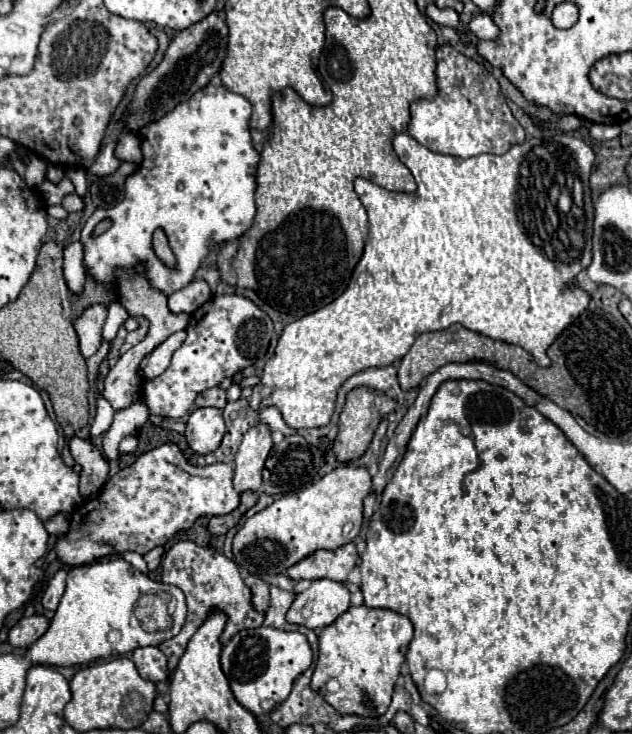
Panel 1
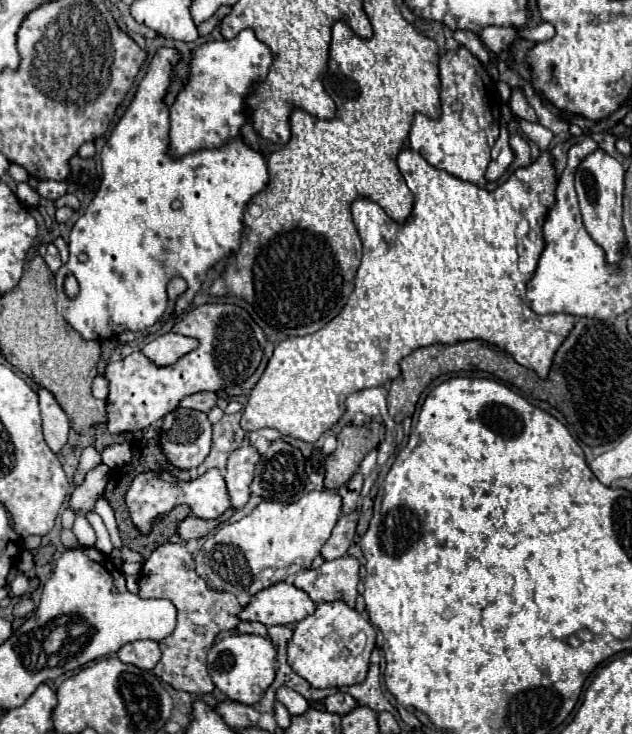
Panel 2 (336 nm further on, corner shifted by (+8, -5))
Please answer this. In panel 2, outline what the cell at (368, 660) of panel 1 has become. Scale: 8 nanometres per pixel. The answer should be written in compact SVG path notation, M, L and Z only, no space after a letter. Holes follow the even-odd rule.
M324 601L318 603L314 613L306 615L302 621L298 621L292 629L292 637L288 639L288 663L290 667L304 677L312 687L342 687L342 685L354 685L362 683L368 673L370 665L370 653L376 645L376 629L370 625L370 621L360 615L356 609L348 607L344 601ZM364 631L366 633L366 645L360 655L356 657L344 657L342 641L332 637L352 637L354 633Z

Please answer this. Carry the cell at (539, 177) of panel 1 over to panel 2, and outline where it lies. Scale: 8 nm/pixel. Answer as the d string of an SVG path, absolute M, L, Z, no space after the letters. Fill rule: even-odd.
M404 149L398 155L398 167L408 189L414 193L412 215L400 225L370 199L352 203L354 223L364 245L362 263L354 279L356 287L340 315L326 327L312 335L290 337L274 349L266 371L250 391L248 405L242 411L240 427L244 431L272 427L282 435L316 443L318 437L346 413L344 403L350 393L380 387L386 381L396 379L398 365L406 355L434 343L454 345L460 341L482 339L510 353L522 367L534 369L538 377L544 379L548 375L554 353L576 323L572 315L536 315L526 305L526 283L534 275L538 257L544 249L542 225L548 209L556 203L554 193L558 179L548 151L542 151L540 159L530 167L514 171L496 191L480 189L474 183L460 181L454 175L436 169L412 149ZM520 219L530 223L530 233L522 241L514 235Z

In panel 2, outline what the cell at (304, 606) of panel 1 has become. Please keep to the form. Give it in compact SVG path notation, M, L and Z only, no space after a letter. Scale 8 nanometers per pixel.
M276 583L258 591L248 605L238 613L242 621L260 621L266 627L270 625L292 625L314 611L316 603L292 583Z

